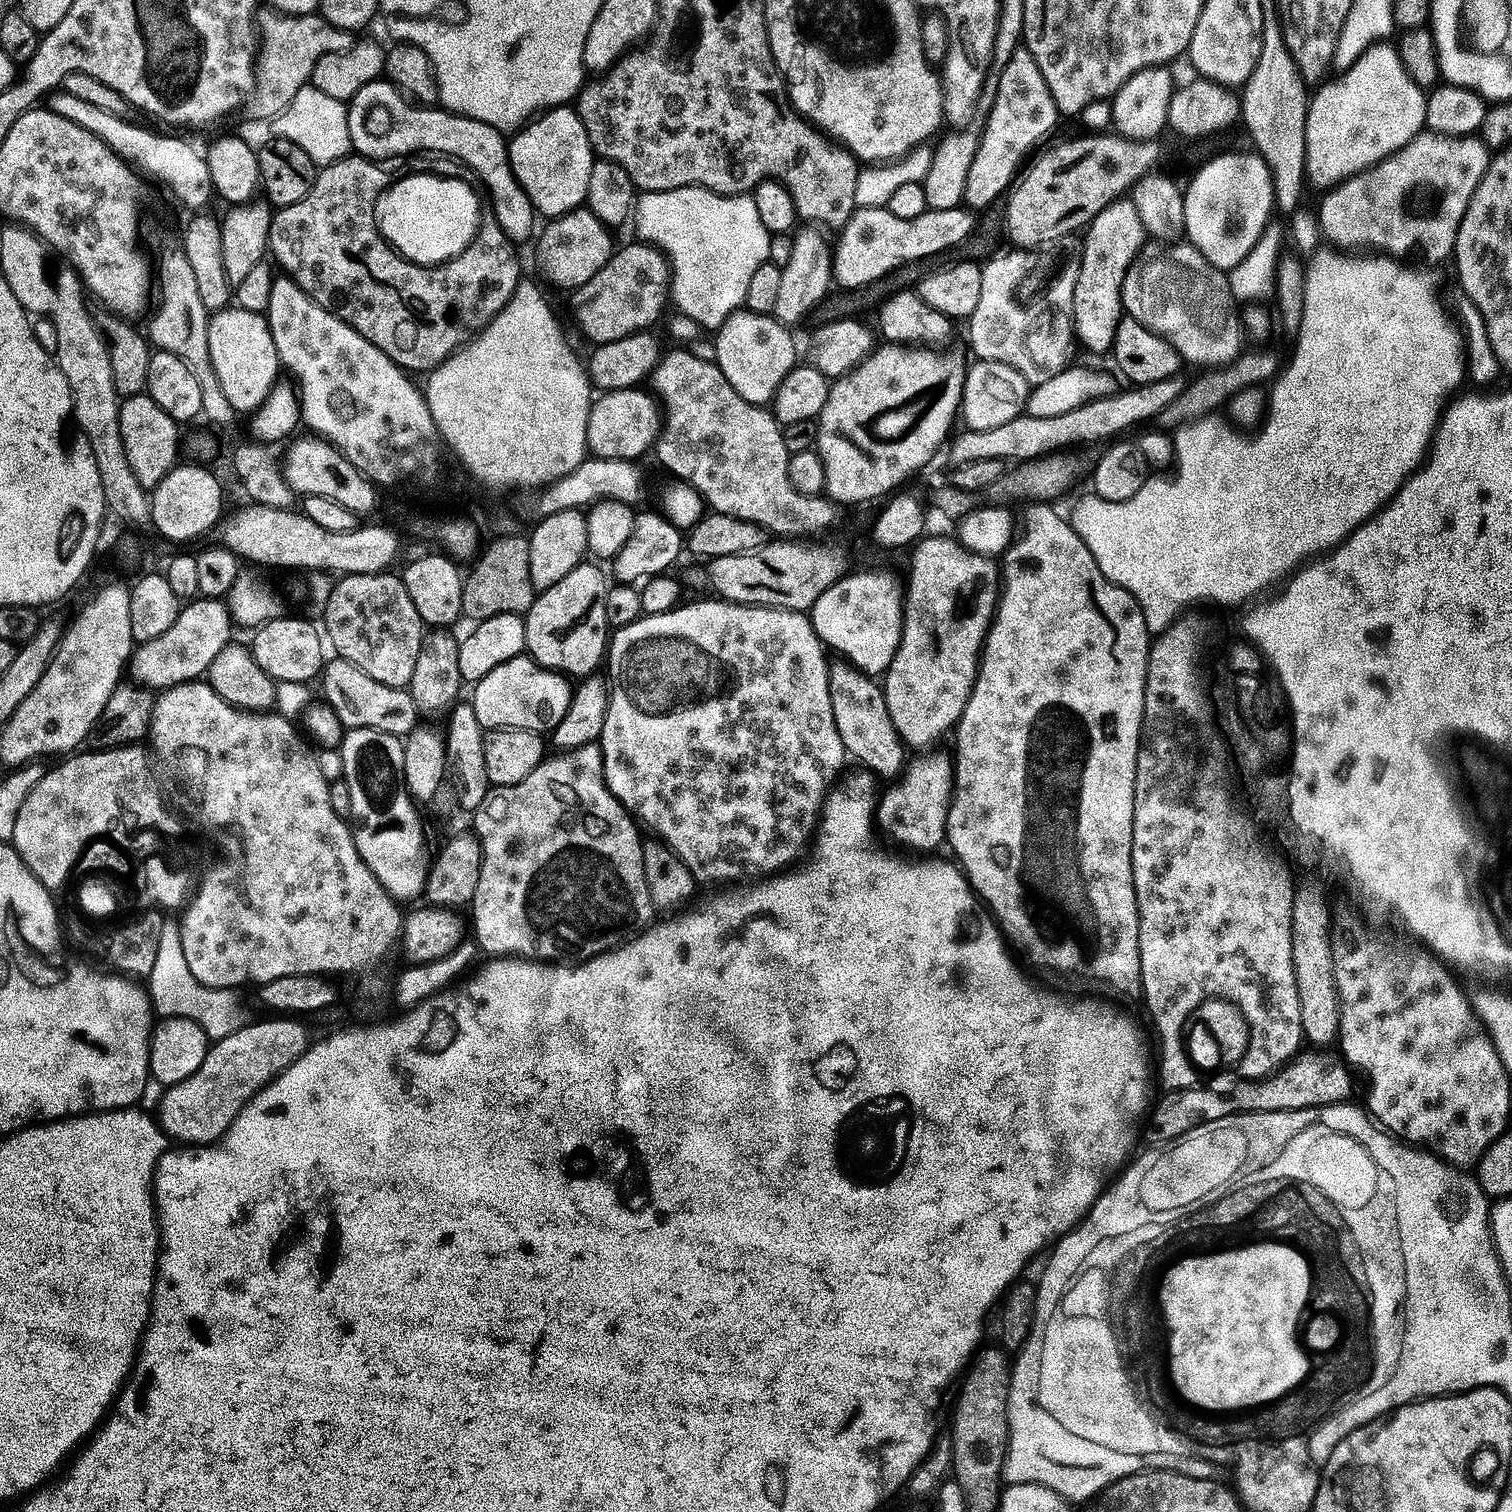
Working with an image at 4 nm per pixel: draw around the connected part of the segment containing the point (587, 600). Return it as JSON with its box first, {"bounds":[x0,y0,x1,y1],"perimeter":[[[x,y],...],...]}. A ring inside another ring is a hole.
{"bounds":[525,562,610,678],"perimeter":[[[585,562],[580,564],[574,570],[570,570],[570,574],[566,574],[566,578],[562,578],[556,586],[550,586],[550,590],[546,590],[539,597],[538,612],[540,608],[540,617],[537,620],[532,618],[525,619],[526,626],[526,642],[528,643],[526,652],[536,663],[544,668],[549,668],[551,672],[558,672],[565,678],[587,678],[595,676],[601,671],[602,663],[605,661],[606,653],[609,649],[610,641],[610,625],[607,619],[600,620],[584,620],[587,616],[592,616],[608,599],[608,589],[610,581],[604,577],[604,572],[595,563]]]}

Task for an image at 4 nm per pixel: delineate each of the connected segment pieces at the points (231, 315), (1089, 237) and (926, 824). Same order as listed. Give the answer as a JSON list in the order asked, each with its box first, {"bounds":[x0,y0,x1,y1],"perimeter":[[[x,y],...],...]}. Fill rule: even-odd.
[{"bounds":[210,262,282,414],"perimeter":[[[264,262],[258,264],[238,287],[240,304],[244,308],[228,306],[210,319],[210,358],[214,362],[218,382],[222,382],[222,390],[226,398],[230,398],[230,406],[237,414],[259,412],[271,396],[272,389],[277,387],[279,380],[276,379],[282,376],[272,332],[267,319],[261,315],[268,311],[274,283],[274,275],[267,266]],[[256,312],[260,312],[260,316]]]},{"bounds":[1070,198,1146,352],"perimeter":[[[1121,198],[1106,210],[1102,210],[1102,214],[1098,214],[1098,218],[1094,218],[1083,233],[1081,270],[1070,294],[1074,298],[1075,306],[1073,316],[1075,335],[1078,337],[1079,343],[1081,340],[1092,352],[1108,352],[1112,347],[1112,351],[1117,347],[1116,335],[1120,332],[1120,320],[1124,318],[1122,306],[1123,282],[1132,264],[1145,251],[1144,240],[1146,241],[1146,233],[1142,219],[1139,217],[1133,201],[1128,198]]]},{"bounds":[878,754,954,852],"perimeter":[[[924,754],[921,760],[907,765],[898,783],[882,796],[878,804],[878,828],[904,848],[921,848],[928,852],[943,845],[948,831],[948,808],[952,804],[954,760],[951,755]]]}]

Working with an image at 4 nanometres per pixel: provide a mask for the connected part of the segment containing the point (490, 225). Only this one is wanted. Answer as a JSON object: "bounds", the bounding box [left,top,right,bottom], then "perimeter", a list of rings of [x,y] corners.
{"bounds":[380,213,522,334],"perimeter":[[[485,213],[475,242],[451,264],[432,269],[428,276],[424,276],[422,267],[415,268],[409,264],[404,267],[404,276],[400,276],[400,272],[384,272],[388,280],[380,280],[381,285],[410,303],[420,305],[425,316],[435,320],[428,326],[430,332],[452,334],[461,331],[461,325],[483,325],[492,321],[512,301],[522,283],[522,270],[514,258],[514,248],[508,236],[496,216]]]}

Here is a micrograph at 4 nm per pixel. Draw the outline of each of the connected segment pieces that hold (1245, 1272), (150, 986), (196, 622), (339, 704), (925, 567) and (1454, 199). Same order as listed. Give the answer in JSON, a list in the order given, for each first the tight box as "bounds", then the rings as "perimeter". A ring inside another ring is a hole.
[{"bounds":[1162,1248,1314,1414],"perimeter":[[[1252,1248],[1252,1252],[1236,1252],[1236,1256],[1216,1256],[1216,1260],[1188,1260],[1188,1264],[1180,1264],[1180,1268],[1172,1272],[1168,1288],[1164,1289],[1168,1313],[1162,1317],[1162,1320],[1172,1320],[1170,1331],[1176,1332],[1168,1347],[1172,1351],[1172,1357],[1166,1361],[1166,1368],[1176,1374],[1174,1382],[1179,1384],[1179,1399],[1193,1404],[1201,1413],[1221,1414],[1220,1412],[1236,1412],[1239,1408],[1259,1410],[1297,1391],[1314,1368],[1308,1361],[1309,1353],[1302,1346],[1296,1345],[1296,1316],[1300,1316],[1300,1308],[1304,1308],[1304,1296],[1308,1296],[1308,1268],[1304,1268],[1303,1261],[1296,1256],[1296,1252],[1288,1252],[1288,1248]]]},{"bounds":[146,923,242,1036],"perimeter":[[[165,923],[160,930],[157,957],[151,977],[146,980],[146,991],[151,999],[155,1015],[160,1018],[193,1020],[204,1033],[225,1032],[229,1036],[242,1026],[240,1000],[230,988],[207,988],[190,974],[186,966],[186,954],[182,950],[182,938],[175,923]]]},{"bounds":[156,598,234,690],"perimeter":[[[197,598],[187,605],[181,611],[178,622],[174,622],[174,626],[170,629],[170,638],[158,639],[158,680],[156,682],[156,690],[167,690],[177,688],[180,684],[190,684],[199,681],[201,678],[207,677],[208,667],[214,662],[214,658],[218,658],[218,654],[222,654],[222,650],[226,650],[228,644],[233,643],[234,623],[232,616],[228,611],[228,605],[224,600],[205,600]]]},{"bounds":[322,658,418,738],"perimeter":[[[339,658],[327,661],[322,673],[323,680],[325,696],[323,699],[336,712],[345,729],[369,728],[401,738],[407,738],[416,731],[418,713],[411,691],[382,686],[382,682],[374,682],[370,674],[358,670],[358,666]]]},{"bounds":[882,535,1002,750],"perimeter":[[[929,535],[915,545],[912,569],[906,580],[904,598],[904,633],[900,635],[900,647],[896,657],[882,680],[885,706],[890,722],[905,749],[932,750],[944,735],[951,733],[960,723],[968,705],[972,688],[976,684],[978,661],[982,655],[984,640],[992,629],[992,619],[1000,606],[1002,572],[987,556],[977,556],[951,536]]]},{"bounds":[1318,131,1493,266],"perimeter":[[[1423,131],[1420,135],[1415,136],[1413,140],[1406,145],[1400,152],[1395,152],[1388,159],[1376,165],[1374,168],[1363,172],[1361,176],[1356,176],[1353,180],[1346,180],[1343,184],[1339,184],[1337,188],[1331,189],[1327,193],[1328,196],[1321,202],[1318,207],[1318,215],[1320,222],[1320,231],[1325,241],[1333,249],[1339,250],[1344,254],[1383,254],[1389,258],[1408,258],[1404,256],[1421,256],[1425,260],[1425,265],[1436,266],[1432,264],[1440,264],[1443,260],[1451,261],[1456,251],[1456,239],[1458,238],[1458,230],[1462,226],[1462,218],[1466,218],[1466,210],[1470,206],[1470,202],[1474,198],[1474,190],[1478,190],[1478,186],[1482,182],[1482,178],[1486,174],[1486,170],[1492,165],[1493,153],[1488,152],[1486,145],[1480,141],[1479,135],[1474,136],[1439,136],[1430,131]]]}]

